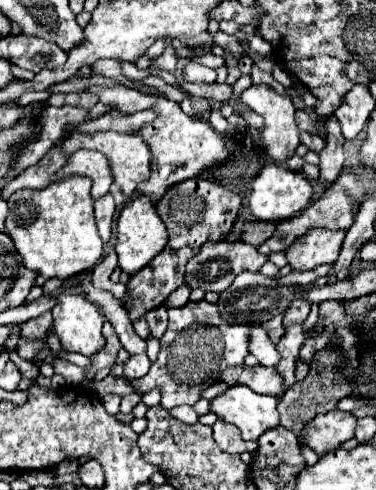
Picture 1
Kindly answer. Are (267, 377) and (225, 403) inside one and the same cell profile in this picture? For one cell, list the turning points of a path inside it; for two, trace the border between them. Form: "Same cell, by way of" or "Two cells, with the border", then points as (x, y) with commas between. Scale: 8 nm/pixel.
Two cells, with the border (230, 387), (236, 386), (236, 384), (244, 385), (260, 394), (269, 394), (277, 397)

